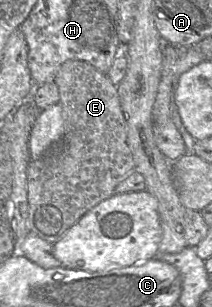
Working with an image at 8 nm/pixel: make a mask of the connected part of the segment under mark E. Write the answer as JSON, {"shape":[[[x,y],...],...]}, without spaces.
{"shape":[[[67,60],[54,81],[59,89],[65,132],[39,159],[31,160],[27,169],[29,229],[50,244],[57,243],[83,215],[115,194],[116,186],[135,170],[118,89],[107,75],[88,62]]]}

